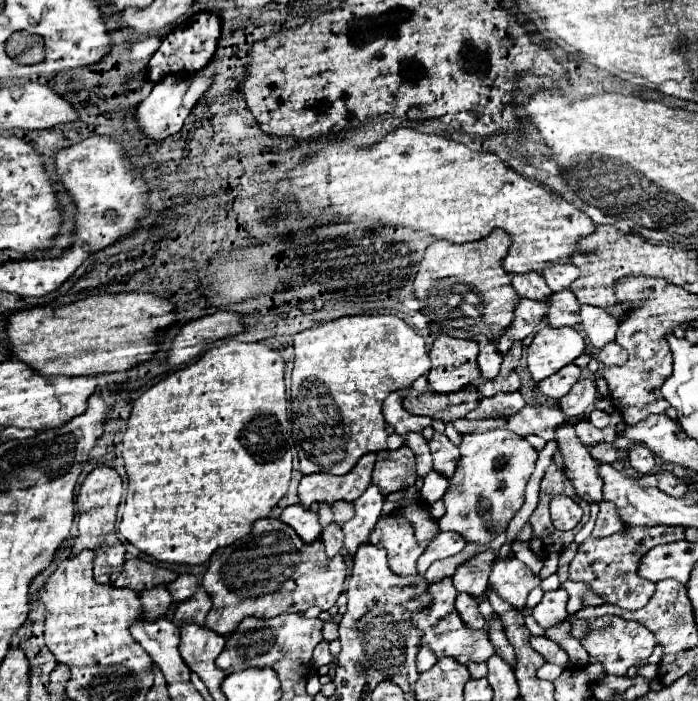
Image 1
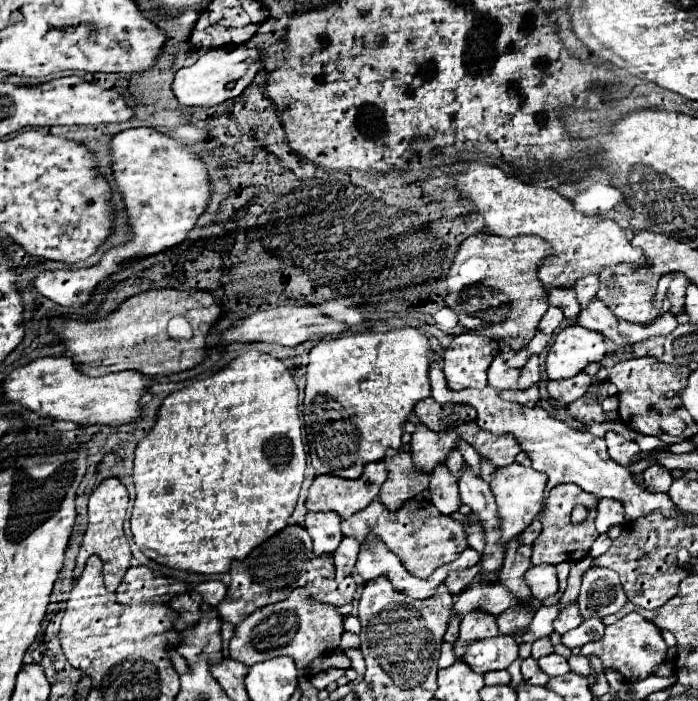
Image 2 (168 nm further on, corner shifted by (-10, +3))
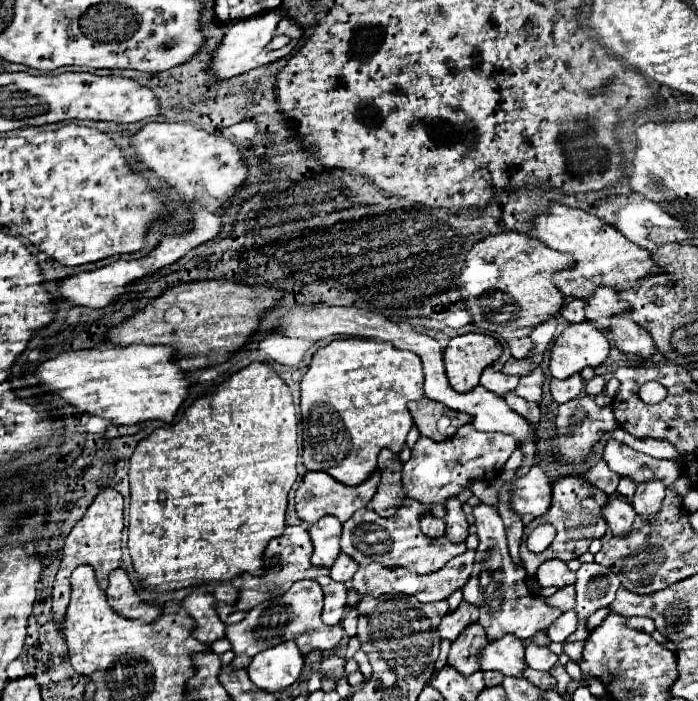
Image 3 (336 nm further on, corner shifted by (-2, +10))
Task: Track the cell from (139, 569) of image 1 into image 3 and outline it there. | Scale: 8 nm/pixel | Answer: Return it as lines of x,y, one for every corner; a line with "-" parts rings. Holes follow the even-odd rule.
116,568
108,580
110,580
110,586
106,590
108,604
118,614
128,616
128,618
140,618
144,622
152,622
162,614
160,606
140,600
138,590
130,582
124,568

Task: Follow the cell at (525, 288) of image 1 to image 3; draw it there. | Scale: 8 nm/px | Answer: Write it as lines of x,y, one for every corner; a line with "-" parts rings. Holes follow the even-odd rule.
568,298
566,304
562,306
560,314
562,314
562,318
566,322
584,322
586,320
586,316
584,316
584,300

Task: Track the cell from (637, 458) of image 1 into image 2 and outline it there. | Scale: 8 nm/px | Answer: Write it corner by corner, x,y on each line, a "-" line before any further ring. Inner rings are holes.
652,465
650,469
644,471
644,487
648,487
648,491
668,491
670,485
672,485
672,475
666,467

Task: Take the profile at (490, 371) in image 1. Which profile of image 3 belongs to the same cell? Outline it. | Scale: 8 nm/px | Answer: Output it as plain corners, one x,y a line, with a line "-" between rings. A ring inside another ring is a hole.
494,366
484,368
482,378
480,378
480,384
482,384
484,388
496,392
498,396
502,396
502,394
508,392
508,390
514,390
514,388
516,388
516,382
518,382
518,376
508,376
508,374
496,370

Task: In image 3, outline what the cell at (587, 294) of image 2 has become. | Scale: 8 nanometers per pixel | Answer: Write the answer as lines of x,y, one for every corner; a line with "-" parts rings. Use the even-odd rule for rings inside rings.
596,288
592,296
586,298
586,318
598,320
602,328
608,328
608,316
628,310
628,304
618,300
614,288

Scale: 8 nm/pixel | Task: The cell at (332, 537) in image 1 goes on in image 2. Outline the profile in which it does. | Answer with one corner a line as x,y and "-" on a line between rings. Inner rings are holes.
344,537
340,547
334,553
334,565
336,565
336,581
348,577
354,573
354,565
358,561
358,551
360,551
360,543
356,543
356,539
352,537

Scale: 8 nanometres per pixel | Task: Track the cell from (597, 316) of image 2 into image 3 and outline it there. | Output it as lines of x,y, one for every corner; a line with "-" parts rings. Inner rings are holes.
626,314
610,316
608,338
614,340
616,348
620,348
622,352
632,352
642,358
648,358
656,352
654,340
648,336
648,332
632,322

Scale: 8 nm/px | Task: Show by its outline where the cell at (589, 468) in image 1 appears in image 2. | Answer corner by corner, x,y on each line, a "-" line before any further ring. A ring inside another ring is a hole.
600,499
598,503
598,517
596,517
596,529
600,533
610,531
614,525
624,525
624,507
620,507
618,501
614,499

